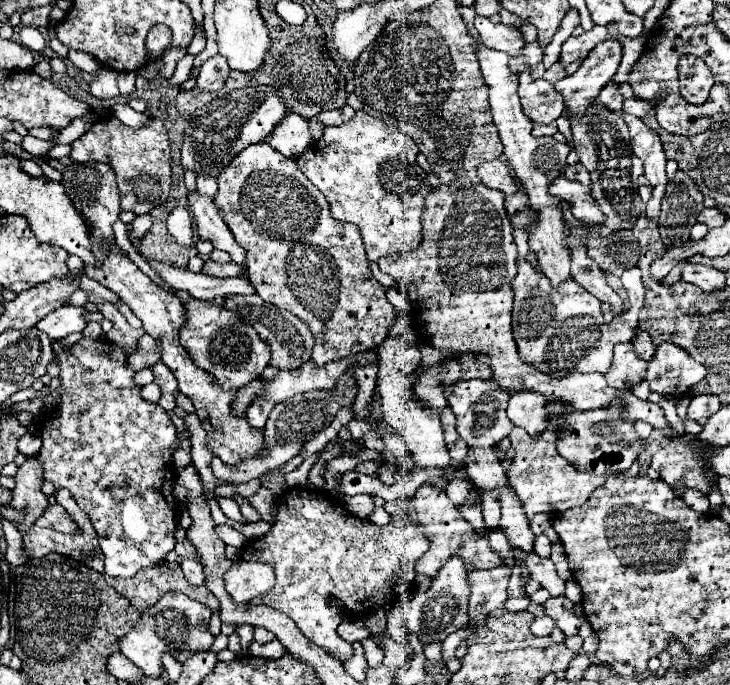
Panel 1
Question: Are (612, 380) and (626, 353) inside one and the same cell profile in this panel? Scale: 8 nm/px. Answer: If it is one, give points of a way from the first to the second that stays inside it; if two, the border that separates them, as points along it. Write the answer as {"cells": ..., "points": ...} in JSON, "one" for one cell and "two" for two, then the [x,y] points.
{"cells":"one","points":[[623,367]]}

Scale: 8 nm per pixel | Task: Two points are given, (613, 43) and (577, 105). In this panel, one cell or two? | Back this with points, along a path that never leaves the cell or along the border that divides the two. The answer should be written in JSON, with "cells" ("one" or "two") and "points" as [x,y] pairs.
{"cells":"one","points":[[617,57],[598,81],[578,100]]}

